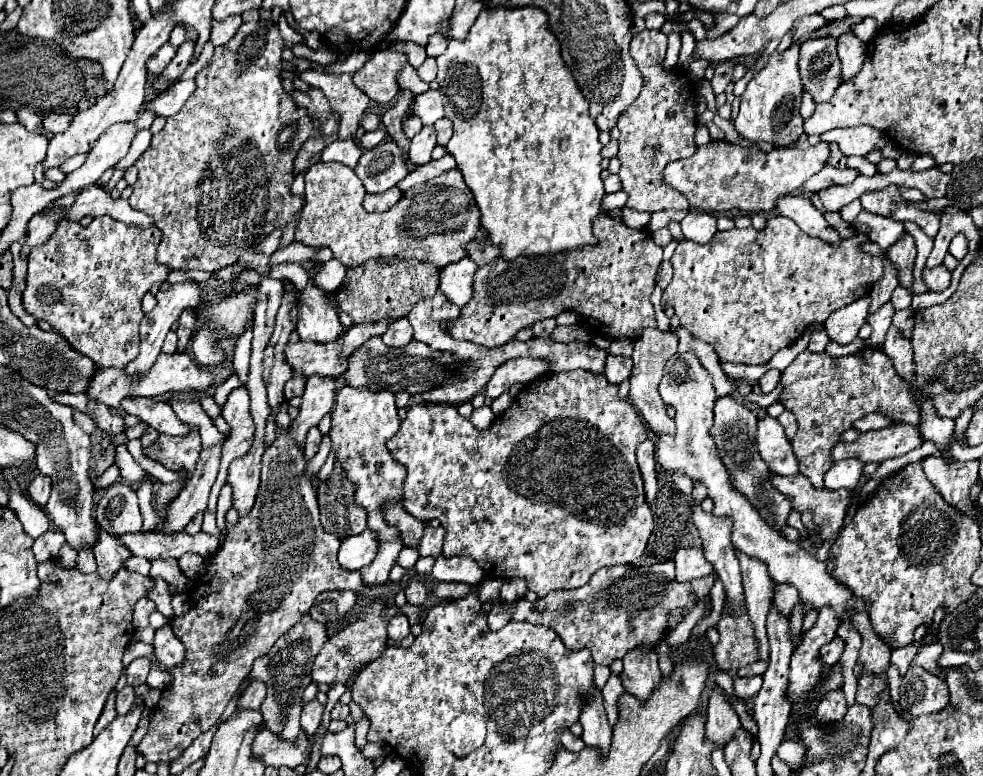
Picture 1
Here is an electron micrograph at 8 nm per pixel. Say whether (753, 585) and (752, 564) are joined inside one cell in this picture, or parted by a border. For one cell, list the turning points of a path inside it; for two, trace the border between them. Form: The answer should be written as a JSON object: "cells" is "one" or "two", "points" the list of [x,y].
{"cells":"one","points":[[754,575]]}

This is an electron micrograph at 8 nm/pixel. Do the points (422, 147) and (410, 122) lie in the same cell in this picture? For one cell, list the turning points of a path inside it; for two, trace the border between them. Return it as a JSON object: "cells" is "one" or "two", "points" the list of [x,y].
{"cells":"two","points":[[410,141],[412,141],[412,138],[414,138],[414,136],[416,136],[416,134],[418,134],[420,130],[422,130],[423,126]]}

